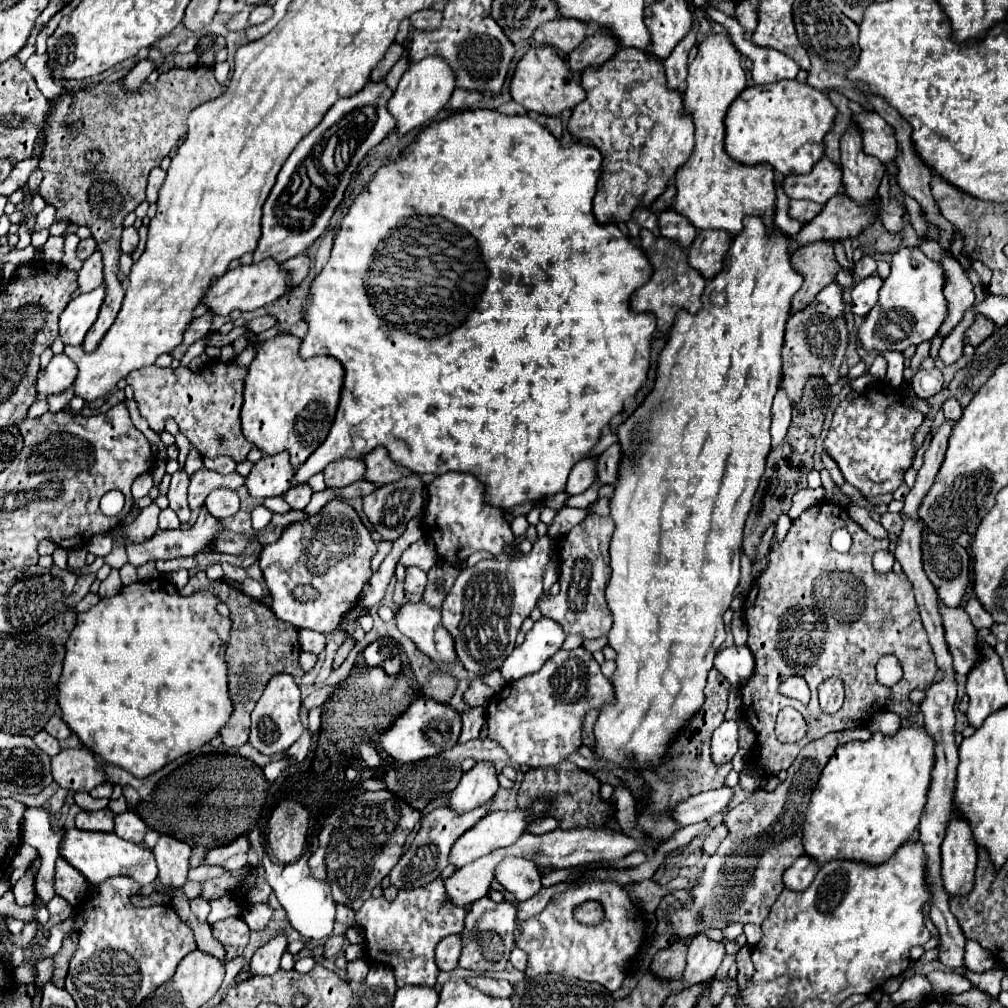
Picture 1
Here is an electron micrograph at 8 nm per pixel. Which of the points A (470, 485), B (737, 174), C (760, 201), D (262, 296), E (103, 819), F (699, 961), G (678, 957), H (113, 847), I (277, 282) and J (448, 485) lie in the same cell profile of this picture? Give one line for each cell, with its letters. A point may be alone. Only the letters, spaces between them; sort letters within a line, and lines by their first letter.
A J
B C
D I
E
F
G
H

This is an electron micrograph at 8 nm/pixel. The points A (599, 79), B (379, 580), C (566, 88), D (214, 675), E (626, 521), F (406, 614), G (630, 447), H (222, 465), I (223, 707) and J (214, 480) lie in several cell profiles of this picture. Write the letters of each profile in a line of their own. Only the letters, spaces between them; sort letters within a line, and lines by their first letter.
A
B
C
D I
E G
F
H
J

